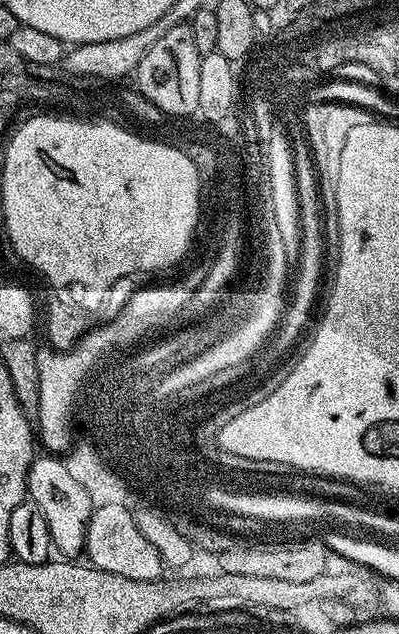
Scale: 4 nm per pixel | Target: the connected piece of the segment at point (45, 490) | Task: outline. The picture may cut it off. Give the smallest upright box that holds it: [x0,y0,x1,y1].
[27,455,93,559]

